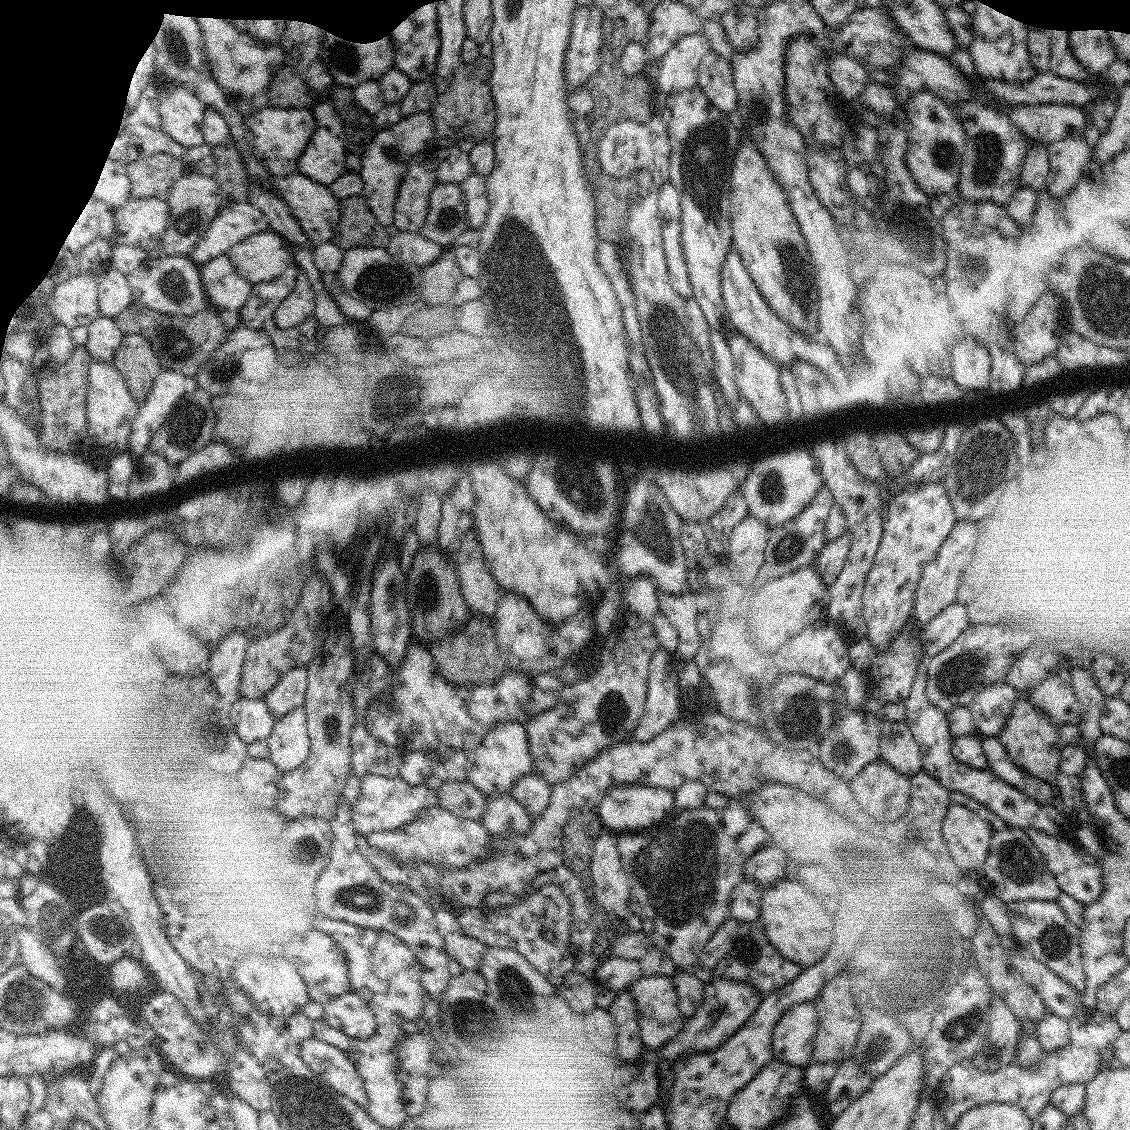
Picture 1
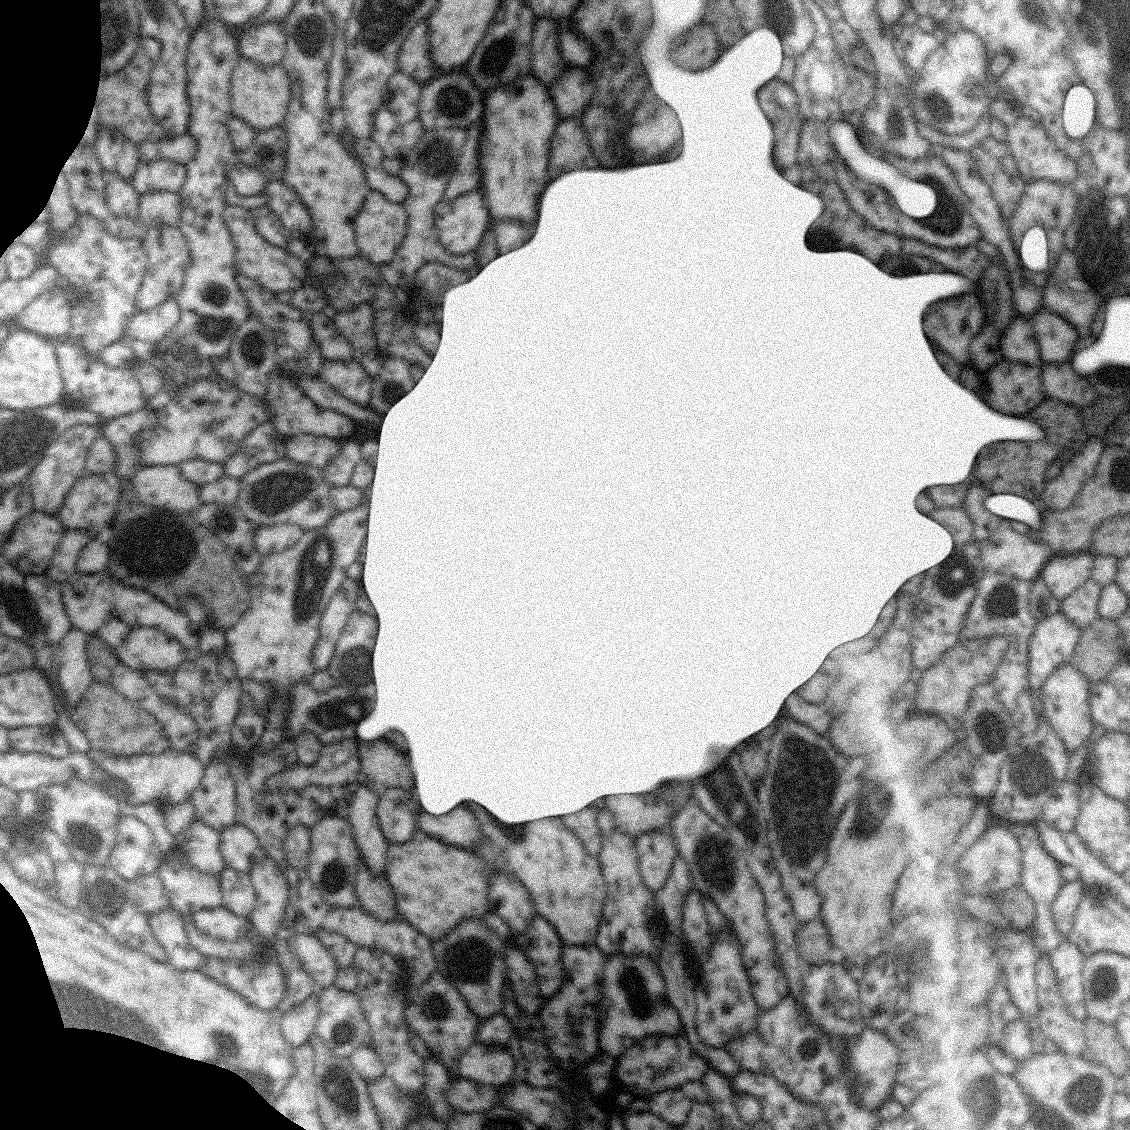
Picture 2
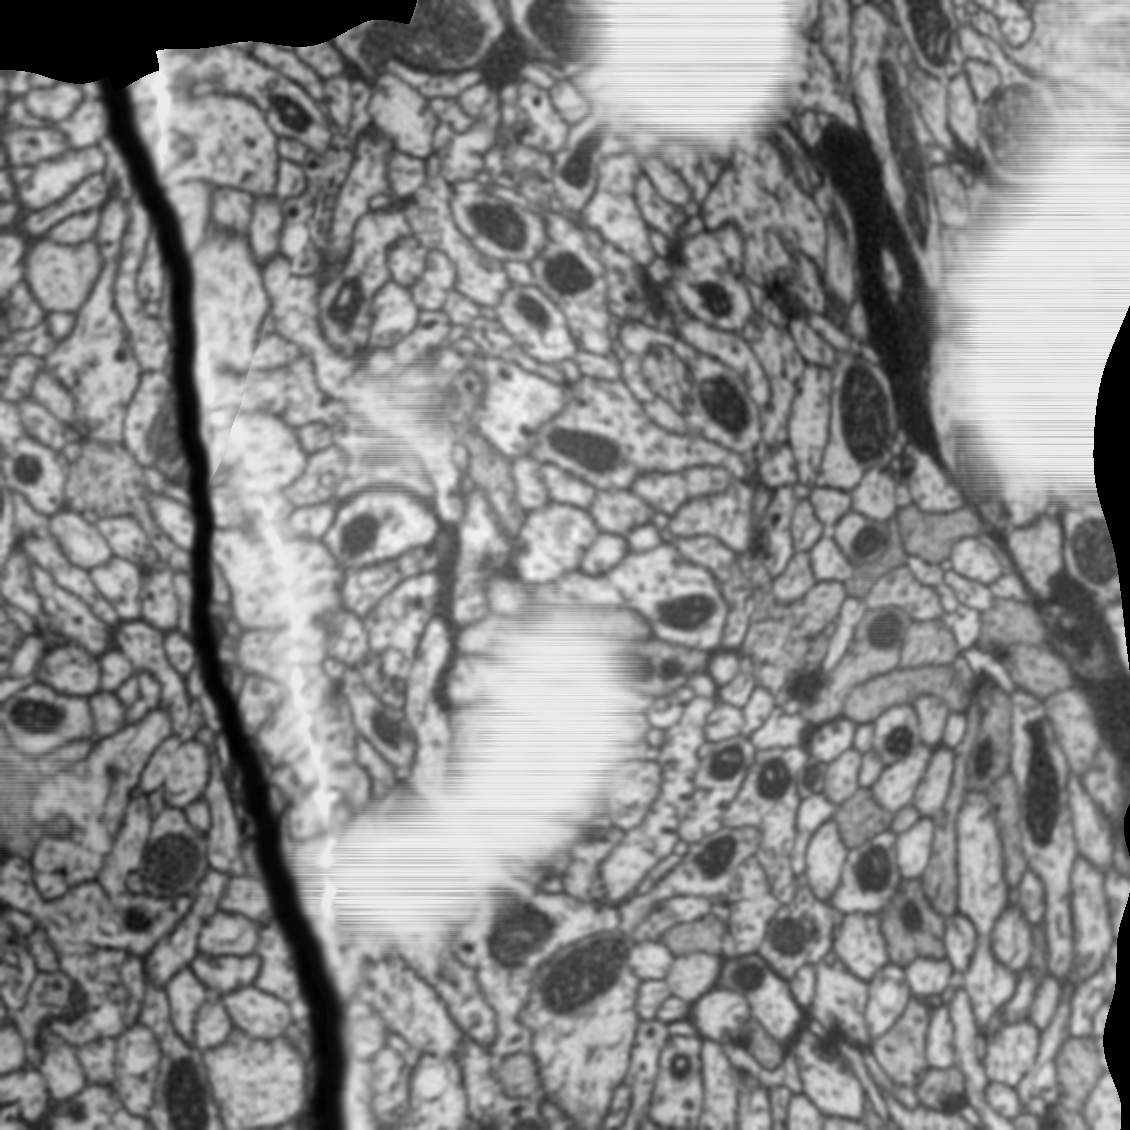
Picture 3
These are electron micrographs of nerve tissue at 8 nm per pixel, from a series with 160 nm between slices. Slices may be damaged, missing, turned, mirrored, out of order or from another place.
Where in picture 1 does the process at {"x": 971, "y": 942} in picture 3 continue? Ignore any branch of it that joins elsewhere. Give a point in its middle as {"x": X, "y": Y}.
{"x": 104, "y": 337}

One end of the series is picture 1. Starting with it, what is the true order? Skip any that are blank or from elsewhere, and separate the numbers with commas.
1, 3, 2

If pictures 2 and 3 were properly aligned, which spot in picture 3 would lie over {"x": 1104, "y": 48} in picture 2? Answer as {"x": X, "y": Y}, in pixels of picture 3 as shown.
{"x": 849, "y": 221}

